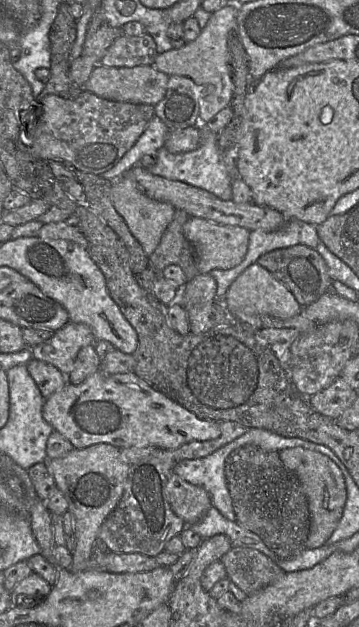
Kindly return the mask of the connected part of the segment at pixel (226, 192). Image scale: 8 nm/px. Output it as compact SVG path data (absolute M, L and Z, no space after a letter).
M198 124L198 129L200 131L200 145L197 149L173 154L162 147L158 150L156 164L146 167L146 169L154 175L204 189L221 200L232 200L232 181L236 177L235 153L226 155L226 152L222 152L218 148L218 134L213 133L207 124Z

